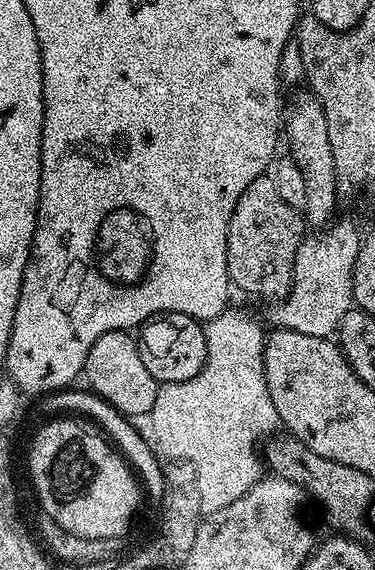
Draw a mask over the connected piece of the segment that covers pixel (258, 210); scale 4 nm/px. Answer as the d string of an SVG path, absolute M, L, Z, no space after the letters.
M272 176L255 179L231 215L227 231L227 271L230 282L253 297L262 297L268 303L284 299L290 294L293 283L293 264L307 225L302 214L279 195Z

